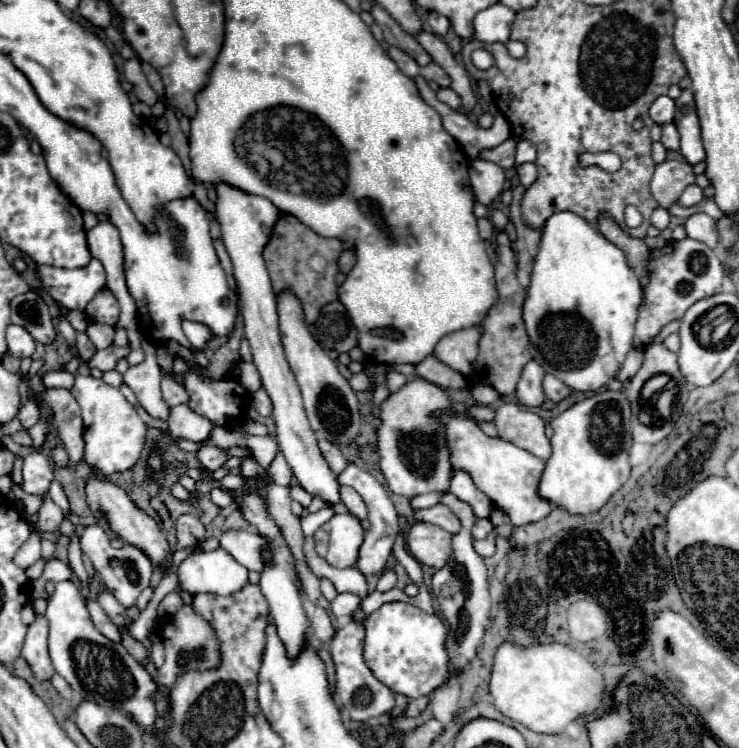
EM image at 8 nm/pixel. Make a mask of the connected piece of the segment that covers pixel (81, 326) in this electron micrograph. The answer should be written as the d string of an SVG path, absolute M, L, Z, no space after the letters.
M67 311L65 313L65 319L73 325L73 329L75 331L79 331L79 333L85 333L87 331L87 317L83 315L83 311Z

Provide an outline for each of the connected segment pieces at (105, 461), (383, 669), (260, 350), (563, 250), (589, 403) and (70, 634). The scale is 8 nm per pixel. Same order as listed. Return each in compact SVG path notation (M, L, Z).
M77 375L71 393L75 395L81 407L87 465L101 475L119 473L133 467L143 451L147 425L139 419L137 411L127 403L123 393L111 385L105 385L103 379L95 379L91 375Z
M393 601L371 613L365 621L365 629L365 663L371 667L373 675L391 691L403 693L407 697L421 697L431 693L447 679L447 629L437 615L427 615L409 603Z
M229 185L217 187L217 221L221 225L223 243L233 261L233 267L235 267L237 293L241 299L241 311L243 311L243 319L245 319L245 337L249 339L249 345L251 345L253 363L261 373L263 389L269 393L269 397L273 401L273 419L277 425L279 451L285 455L299 485L309 495L335 507L341 503L337 475L329 469L327 461L323 459L323 455L317 447L315 433L311 431L307 415L303 411L299 387L297 387L291 367L285 359L283 345L279 339L277 301L275 301L275 293L271 289L271 279L269 279L265 263L263 263L263 255L261 255L277 219L279 219L279 209L265 197L247 195Z
M573 211L553 213L545 221L541 229L539 253L531 269L531 283L523 303L523 321L533 349L531 355L547 373L555 375L575 391L595 391L607 385L617 375L625 355L633 347L641 299L643 287L631 271L625 253L603 233L599 233L595 225Z
M623 391L595 393L553 419L553 453L539 483L539 495L555 507L585 515L601 509L629 479L631 407Z
M71 581L55 583L55 589L47 599L45 617L49 621L49 657L55 671L69 681L75 695L129 713L139 727L153 727L157 719L157 683L145 667L139 667L139 663L127 655L127 649L121 643L111 643L95 629L79 589Z

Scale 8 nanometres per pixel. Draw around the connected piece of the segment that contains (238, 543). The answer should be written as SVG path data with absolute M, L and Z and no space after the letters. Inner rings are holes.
M227 529L219 537L219 543L221 543L221 549L225 549L235 561L239 561L249 571L263 569L263 561L261 561L263 539L255 531Z

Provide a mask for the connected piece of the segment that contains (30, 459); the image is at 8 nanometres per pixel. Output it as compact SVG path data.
M33 451L23 459L23 483L21 489L31 495L43 495L49 491L49 483L53 479L53 467L49 457Z

